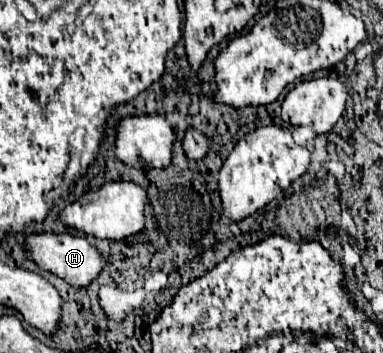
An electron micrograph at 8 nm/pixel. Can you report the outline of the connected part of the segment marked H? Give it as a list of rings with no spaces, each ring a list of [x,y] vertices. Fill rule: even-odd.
[[[36,234],[26,238],[28,258],[32,258],[42,270],[48,270],[68,282],[72,288],[88,288],[106,268],[104,256],[82,236],[70,234]]]

